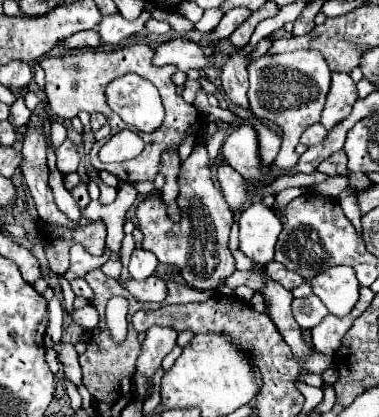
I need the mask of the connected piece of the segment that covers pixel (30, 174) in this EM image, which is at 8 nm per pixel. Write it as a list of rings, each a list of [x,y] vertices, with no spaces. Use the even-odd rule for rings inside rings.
[[[28,125],[24,143],[22,143],[22,155],[24,155],[24,181],[28,185],[30,195],[34,197],[38,217],[46,223],[60,225],[66,229],[78,229],[78,223],[72,223],[54,203],[52,189],[48,185],[48,167],[46,167],[46,147],[48,139],[42,129],[42,125]]]

